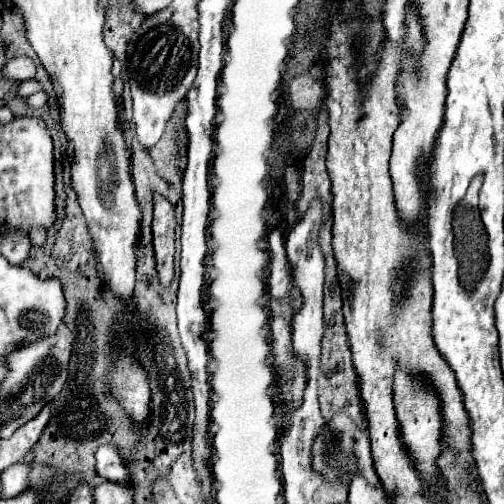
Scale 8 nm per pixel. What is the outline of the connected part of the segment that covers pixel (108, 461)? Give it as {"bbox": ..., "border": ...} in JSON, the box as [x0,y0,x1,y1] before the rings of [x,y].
{"bbox":[96,445,130,483],"border":[[[104,445],[96,451],[96,473],[98,477],[114,483],[128,483],[130,473],[126,471],[118,451],[112,445]]]}

